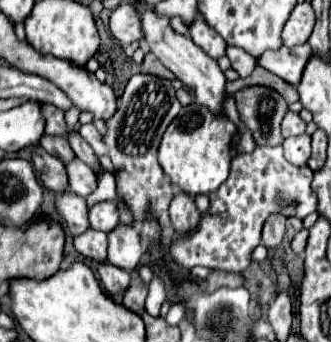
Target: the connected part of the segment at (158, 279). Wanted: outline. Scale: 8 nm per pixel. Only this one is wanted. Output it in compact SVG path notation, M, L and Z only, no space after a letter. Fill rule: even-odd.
M155 273L151 283L149 283L149 295L145 299L145 311L153 317L159 317L159 309L163 305L163 301L167 299L167 285L165 285L165 279Z

